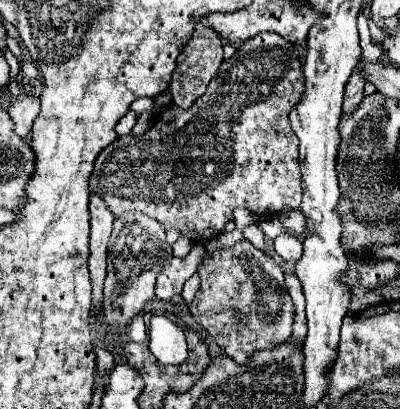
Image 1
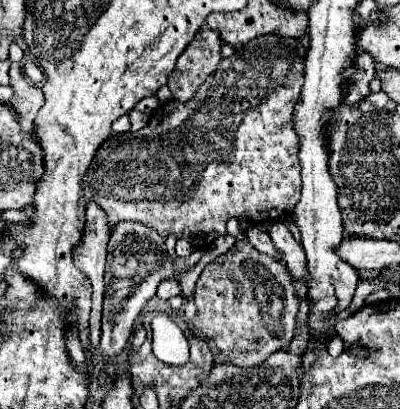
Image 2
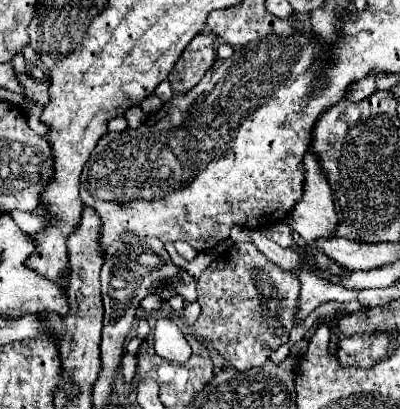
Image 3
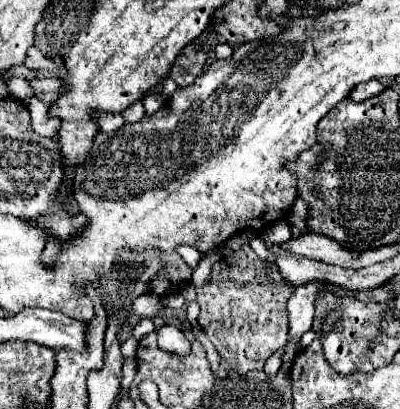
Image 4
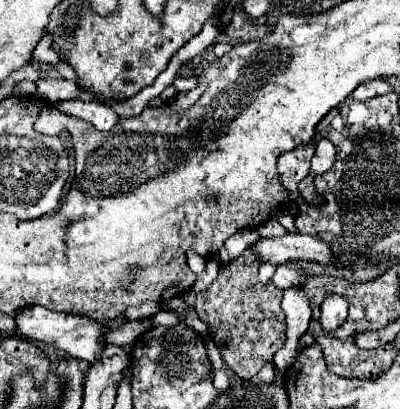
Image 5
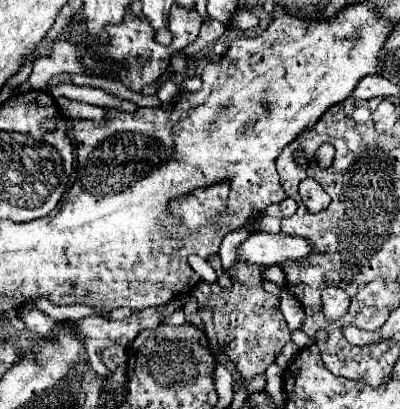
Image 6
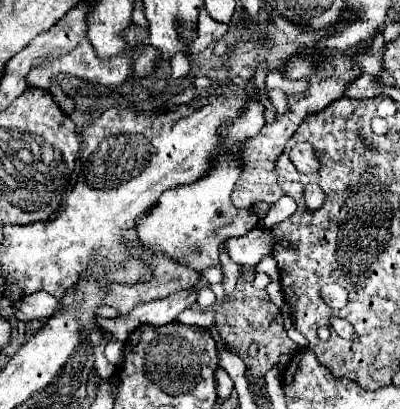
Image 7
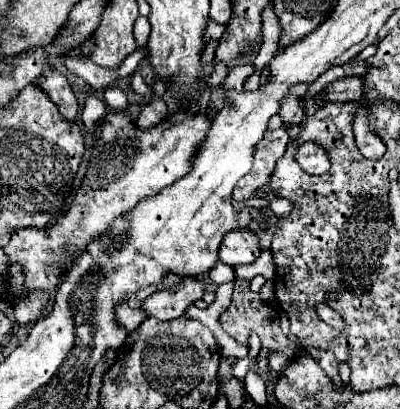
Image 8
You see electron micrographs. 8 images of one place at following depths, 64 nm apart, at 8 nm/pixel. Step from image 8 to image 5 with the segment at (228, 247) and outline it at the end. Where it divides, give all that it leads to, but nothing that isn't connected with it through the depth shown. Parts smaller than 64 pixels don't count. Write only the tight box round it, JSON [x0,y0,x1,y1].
[250,234,334,264]

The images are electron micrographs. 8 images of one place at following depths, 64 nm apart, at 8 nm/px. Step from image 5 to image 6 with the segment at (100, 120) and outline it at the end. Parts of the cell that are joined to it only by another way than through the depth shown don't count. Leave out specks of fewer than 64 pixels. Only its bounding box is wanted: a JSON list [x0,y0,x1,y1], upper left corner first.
[56,98,106,122]

